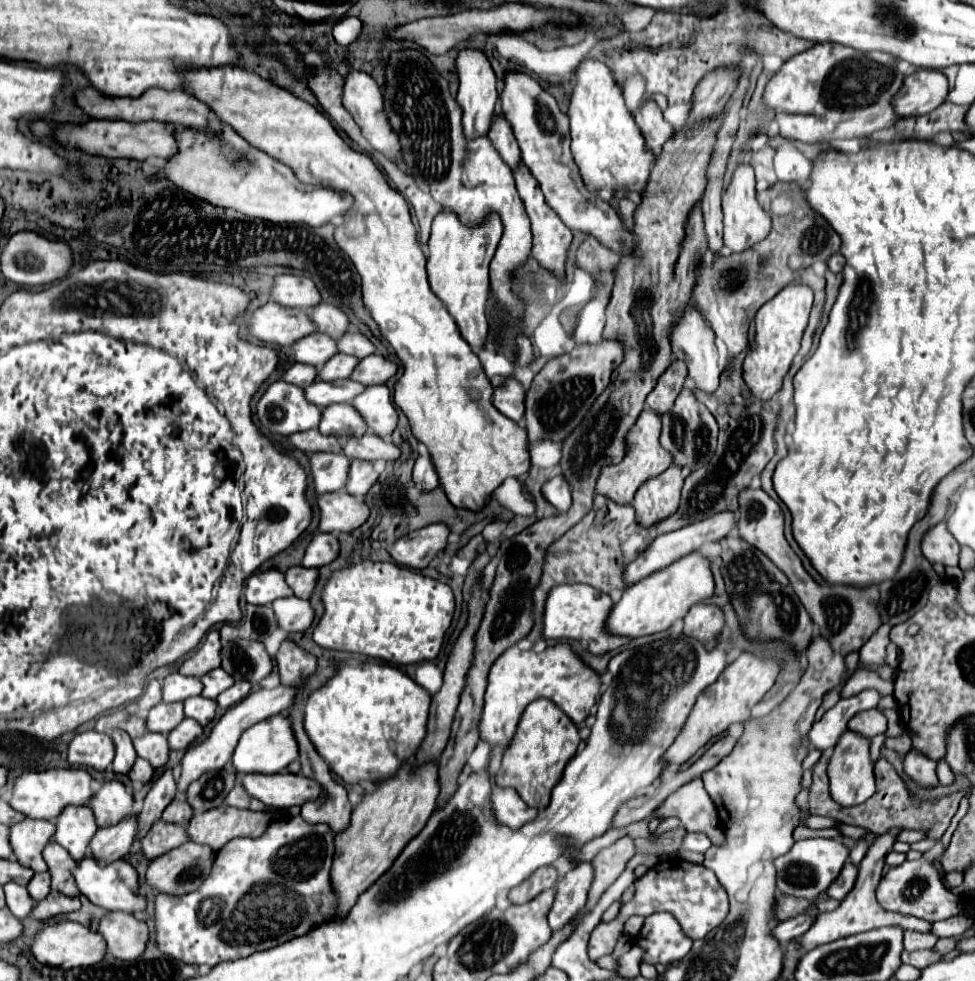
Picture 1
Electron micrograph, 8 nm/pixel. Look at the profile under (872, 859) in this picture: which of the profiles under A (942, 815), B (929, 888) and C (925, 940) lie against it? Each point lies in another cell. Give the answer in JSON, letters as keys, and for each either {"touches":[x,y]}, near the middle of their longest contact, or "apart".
{"A":{"touches":[888,830]},"B":{"touches":[891,911]},"C":{"touches":[917,931]}}

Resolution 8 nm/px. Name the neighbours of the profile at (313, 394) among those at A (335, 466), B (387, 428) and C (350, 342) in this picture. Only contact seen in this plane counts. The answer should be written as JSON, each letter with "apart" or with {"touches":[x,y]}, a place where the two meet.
{"A":"apart","B":{"touches":[359,394]},"C":"apart"}

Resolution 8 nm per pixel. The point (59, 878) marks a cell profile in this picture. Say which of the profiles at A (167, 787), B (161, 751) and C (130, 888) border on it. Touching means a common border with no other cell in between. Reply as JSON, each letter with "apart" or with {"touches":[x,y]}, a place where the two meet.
{"A":"apart","B":"apart","C":{"touches":[74,878]}}

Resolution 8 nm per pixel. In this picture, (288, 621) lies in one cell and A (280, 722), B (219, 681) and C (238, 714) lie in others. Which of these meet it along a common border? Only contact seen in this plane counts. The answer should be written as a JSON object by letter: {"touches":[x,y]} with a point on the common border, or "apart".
{"A":"apart","B":"apart","C":"apart"}

